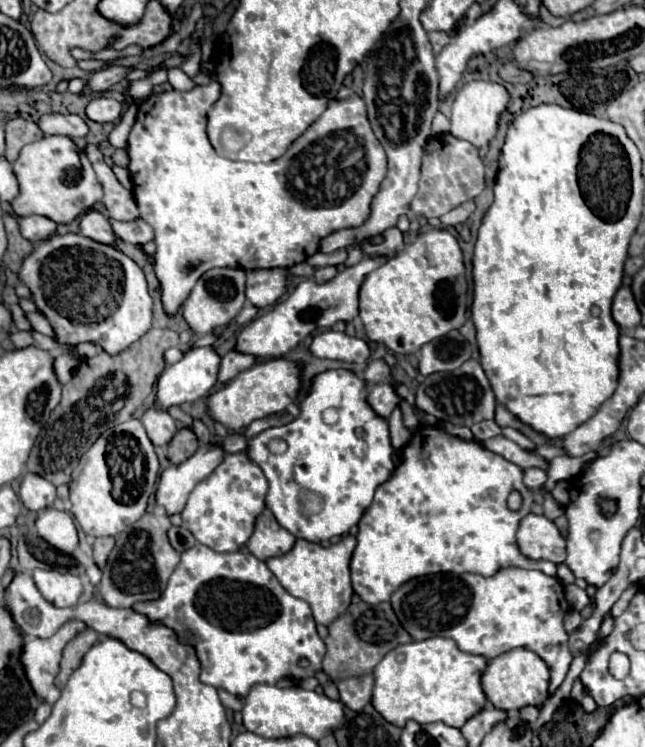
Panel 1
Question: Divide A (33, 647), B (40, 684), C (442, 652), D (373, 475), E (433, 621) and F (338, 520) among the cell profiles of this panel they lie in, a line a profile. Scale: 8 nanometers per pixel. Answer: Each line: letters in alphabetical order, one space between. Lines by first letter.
A B
C
D F
E

